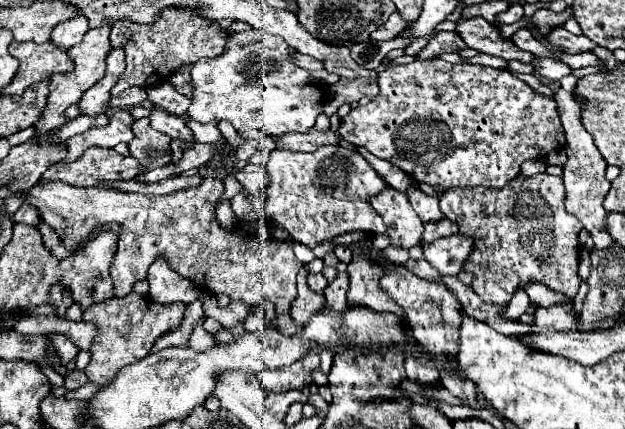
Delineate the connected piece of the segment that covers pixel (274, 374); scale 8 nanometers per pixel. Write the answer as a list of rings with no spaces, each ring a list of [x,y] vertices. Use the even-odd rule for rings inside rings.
[[[311,347],[307,355],[293,365],[281,367],[281,369],[263,369],[257,373],[259,383],[271,391],[271,393],[281,393],[281,391],[291,391],[291,389],[303,389],[307,385],[313,385],[313,369],[319,367],[319,349]]]

